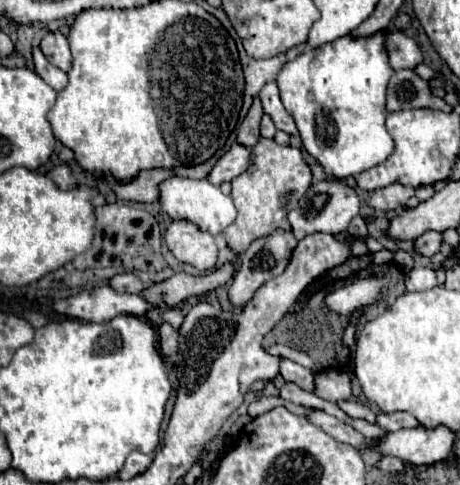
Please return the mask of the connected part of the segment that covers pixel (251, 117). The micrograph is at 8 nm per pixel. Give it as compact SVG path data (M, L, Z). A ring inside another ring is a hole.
M255 98L247 116L245 116L245 120L239 126L239 132L237 132L237 142L243 144L245 148L253 148L257 144L261 116L263 116L263 106L261 106L261 100Z

